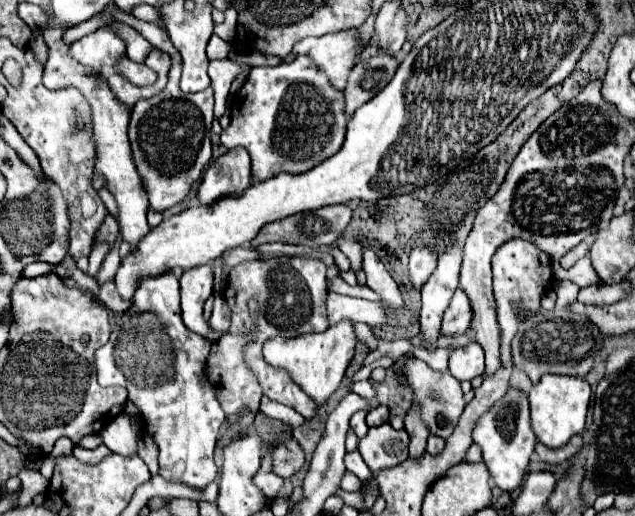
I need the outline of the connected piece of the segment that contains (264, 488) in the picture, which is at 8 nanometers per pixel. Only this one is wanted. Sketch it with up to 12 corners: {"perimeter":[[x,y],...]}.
{"perimeter":[[272,445],[262,455],[262,465],[254,475],[254,485],[276,497],[282,477],[272,473]]}

